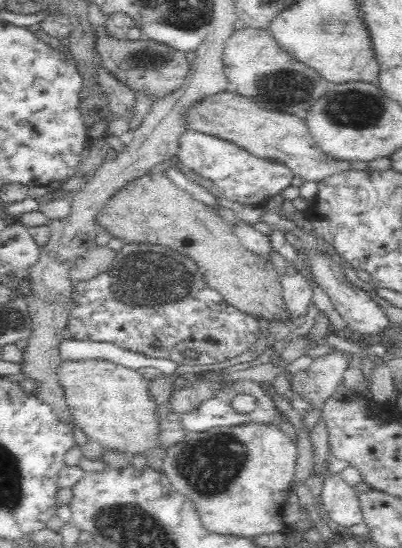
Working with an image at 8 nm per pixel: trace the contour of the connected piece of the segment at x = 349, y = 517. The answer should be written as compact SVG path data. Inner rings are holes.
M333 473L326 477L321 500L328 518L343 530L363 522L363 514L355 490L344 482L344 475Z

